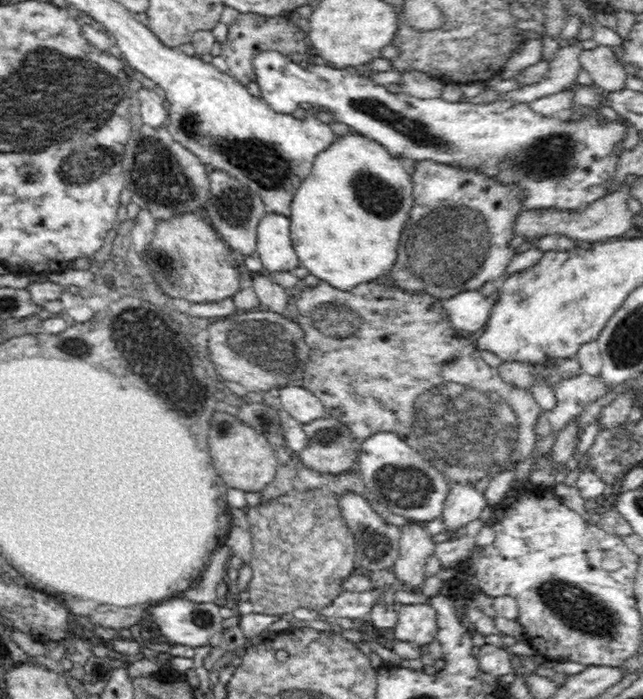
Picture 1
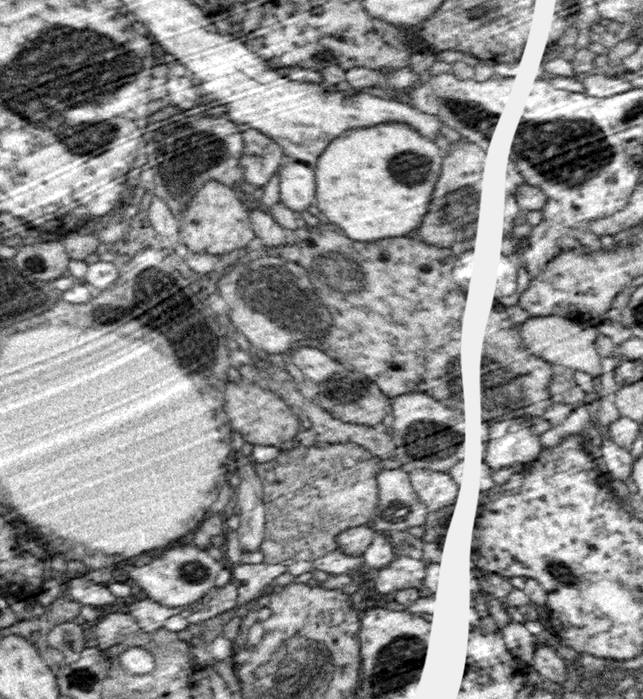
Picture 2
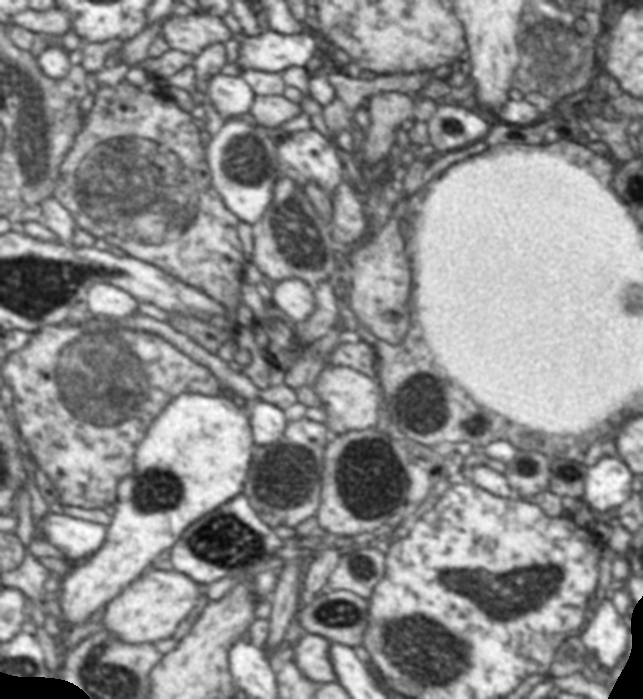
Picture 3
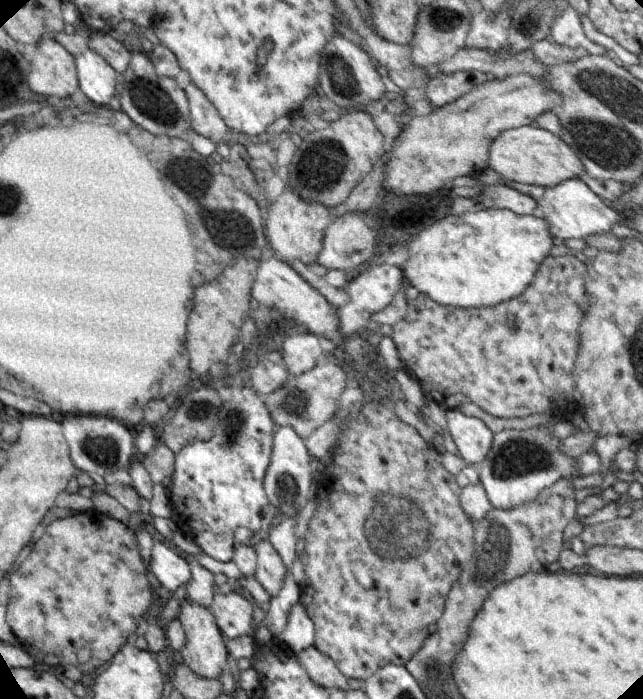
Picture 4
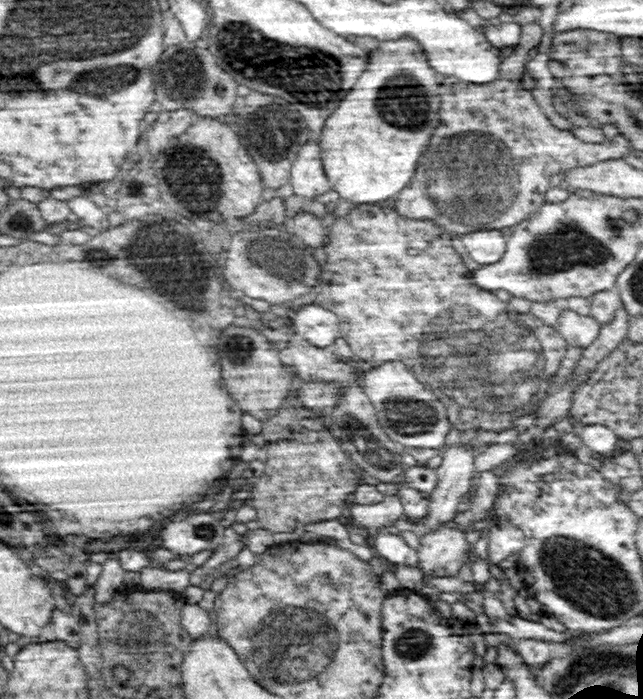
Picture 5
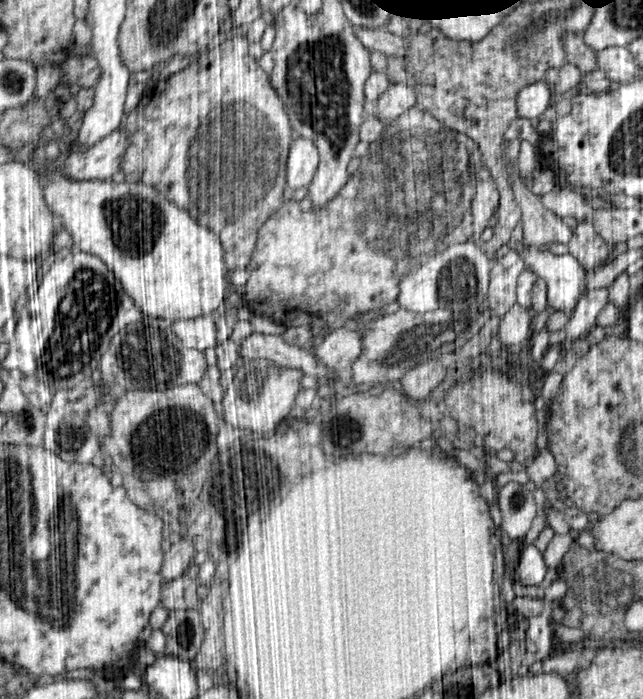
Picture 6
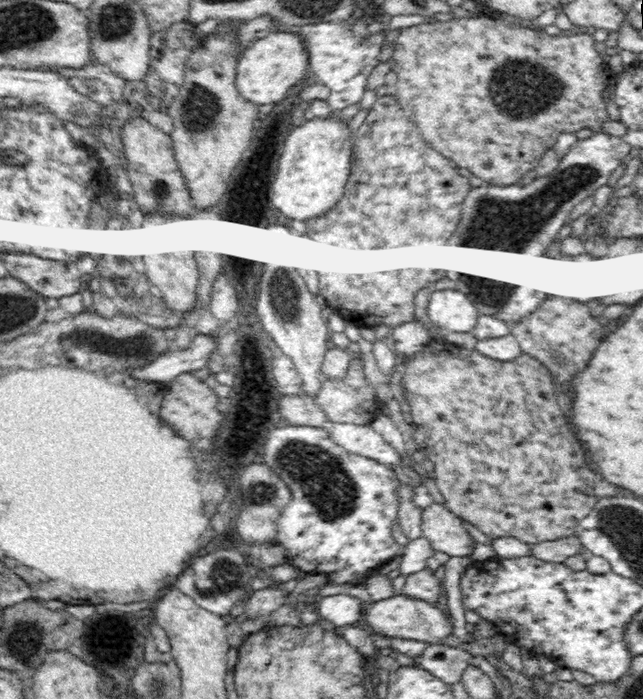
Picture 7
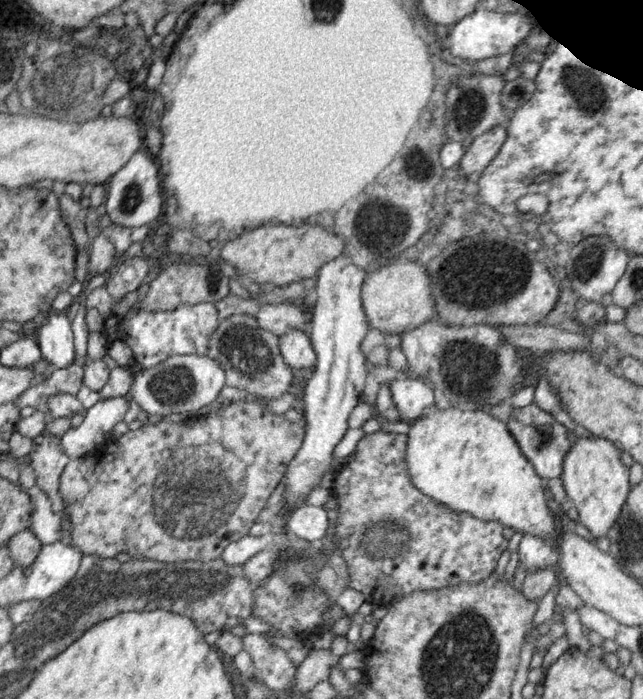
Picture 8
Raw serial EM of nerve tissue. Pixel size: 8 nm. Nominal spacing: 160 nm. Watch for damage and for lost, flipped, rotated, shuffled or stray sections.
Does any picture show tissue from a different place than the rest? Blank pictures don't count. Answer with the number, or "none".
none

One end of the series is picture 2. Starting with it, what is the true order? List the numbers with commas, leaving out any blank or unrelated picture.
2, 1, 5, 6, 3, 8, 4, 7

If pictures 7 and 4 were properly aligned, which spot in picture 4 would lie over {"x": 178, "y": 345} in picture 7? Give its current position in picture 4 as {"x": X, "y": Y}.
{"x": 250, "y": 255}

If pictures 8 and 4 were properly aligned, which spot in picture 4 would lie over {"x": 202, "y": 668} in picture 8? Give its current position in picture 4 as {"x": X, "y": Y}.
{"x": 575, "y": 597}

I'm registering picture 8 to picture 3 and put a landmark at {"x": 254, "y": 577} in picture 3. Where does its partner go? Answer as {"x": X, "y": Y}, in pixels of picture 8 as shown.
{"x": 587, "y": 391}

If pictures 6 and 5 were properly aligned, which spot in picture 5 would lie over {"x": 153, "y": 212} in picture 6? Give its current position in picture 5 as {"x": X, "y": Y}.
{"x": 414, "y": 114}

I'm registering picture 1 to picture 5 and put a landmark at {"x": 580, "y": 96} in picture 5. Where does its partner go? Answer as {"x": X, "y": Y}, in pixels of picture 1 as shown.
{"x": 570, "y": 147}

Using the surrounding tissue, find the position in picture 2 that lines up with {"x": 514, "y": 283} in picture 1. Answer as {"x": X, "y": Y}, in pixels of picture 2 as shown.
{"x": 540, "y": 256}

